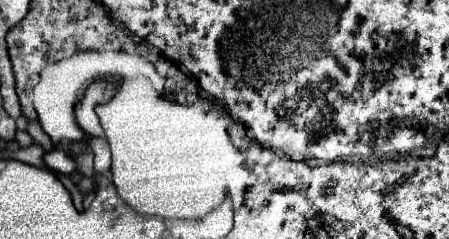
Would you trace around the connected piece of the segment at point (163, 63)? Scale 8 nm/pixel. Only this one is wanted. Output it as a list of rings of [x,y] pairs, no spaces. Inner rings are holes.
[[[161,58],[161,60],[155,60],[155,66],[167,78],[167,82],[165,82],[165,98],[167,100],[181,102],[181,100],[185,100],[185,96],[191,90],[197,90],[197,82],[193,78],[189,78],[187,74],[183,74],[175,62]]]

